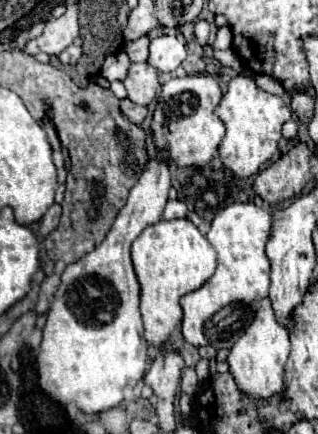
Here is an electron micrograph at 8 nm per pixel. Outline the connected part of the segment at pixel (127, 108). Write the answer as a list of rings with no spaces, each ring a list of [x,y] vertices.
[[[120,100],[120,110],[122,110],[122,114],[130,120],[130,122],[134,122],[134,124],[142,124],[142,120],[146,118],[146,108],[144,106],[136,106],[134,102],[130,102],[130,100]]]

